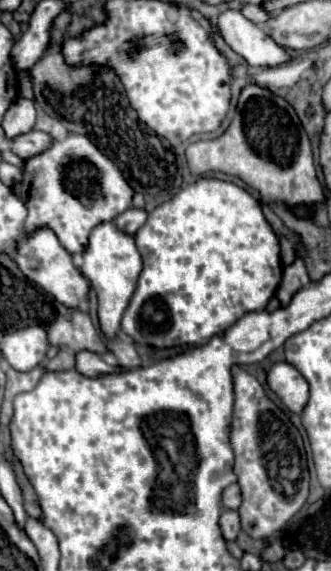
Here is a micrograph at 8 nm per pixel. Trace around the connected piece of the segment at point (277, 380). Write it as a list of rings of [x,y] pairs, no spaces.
[[[288,363],[272,365],[268,373],[270,389],[280,397],[280,401],[292,411],[302,413],[308,403],[308,381]]]

